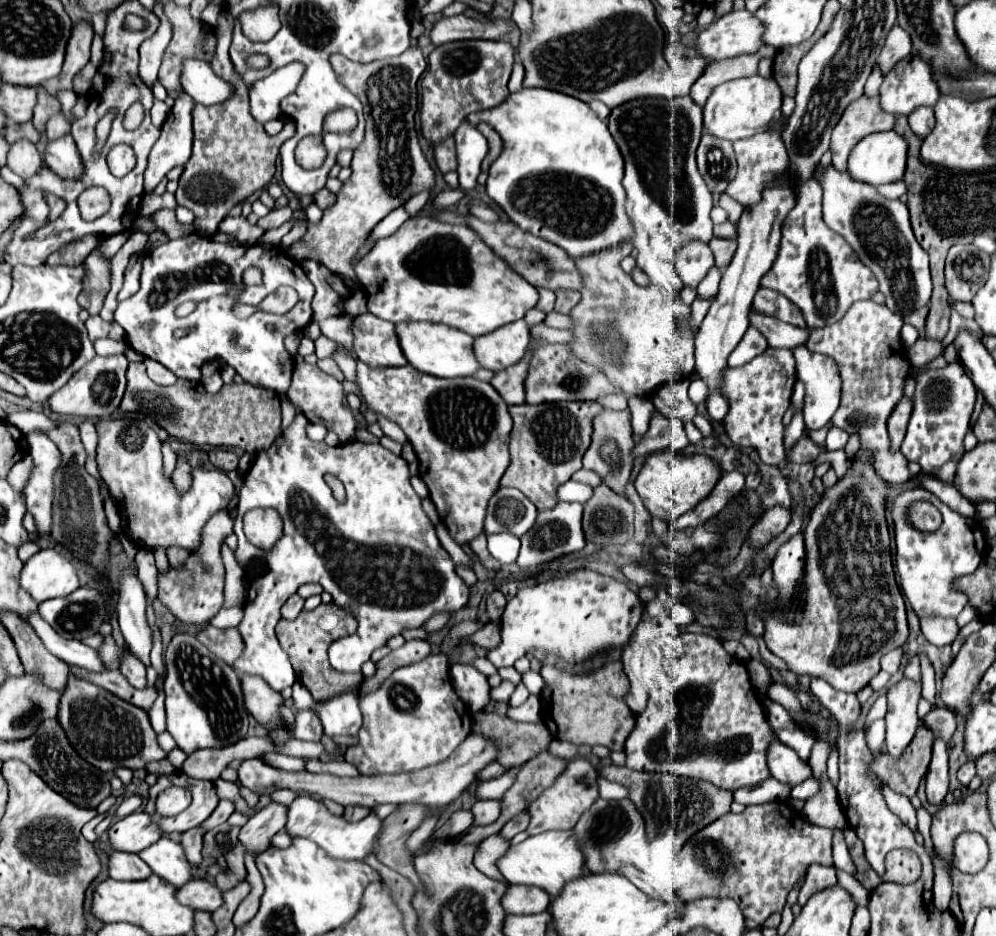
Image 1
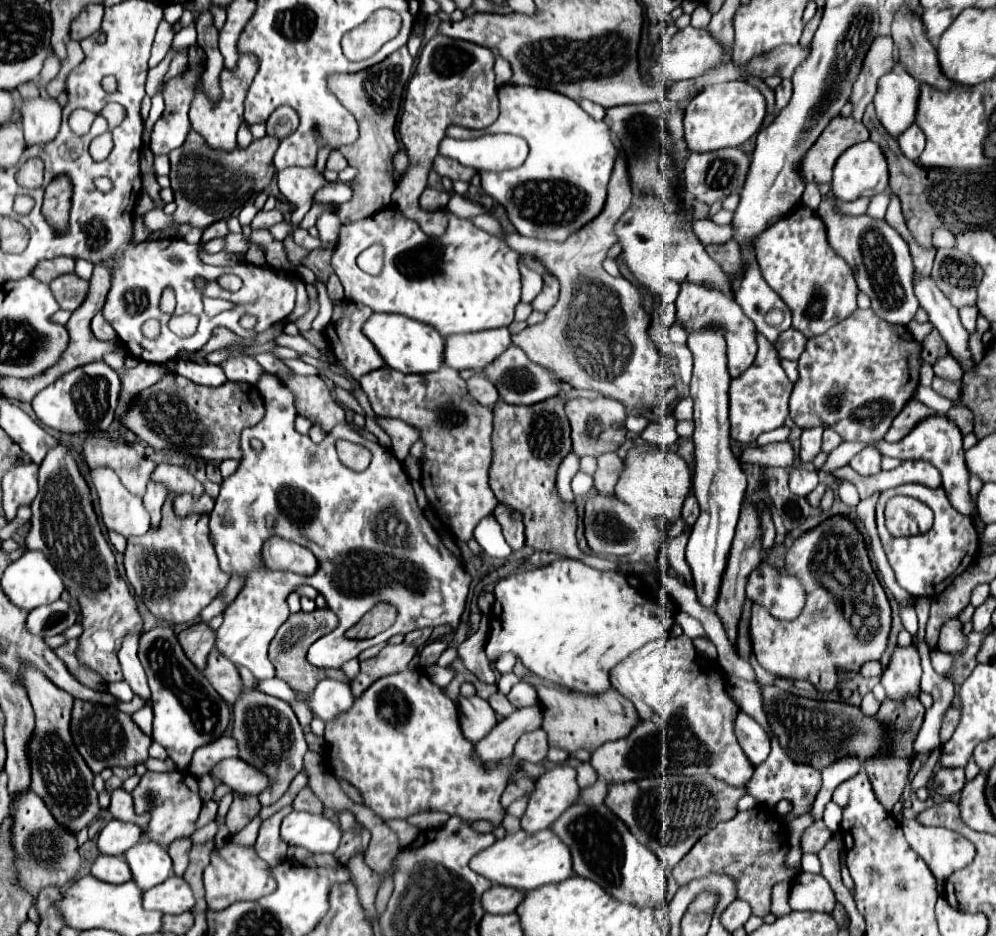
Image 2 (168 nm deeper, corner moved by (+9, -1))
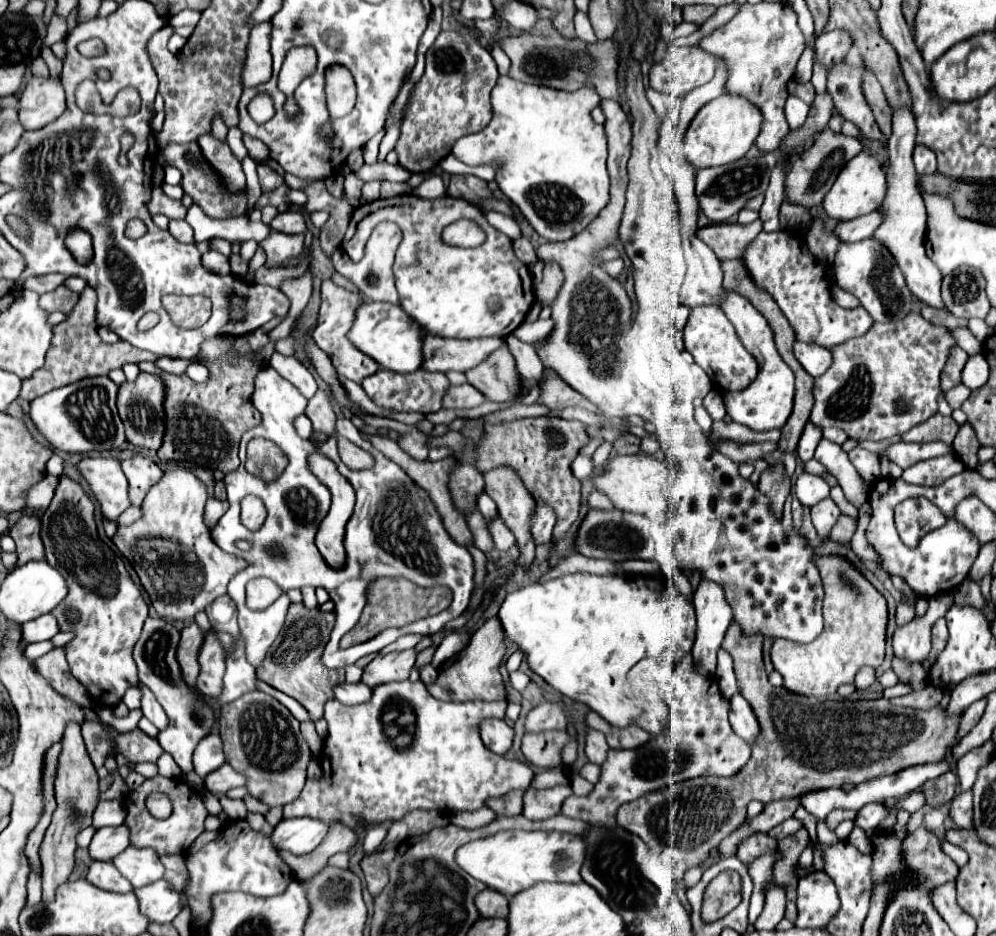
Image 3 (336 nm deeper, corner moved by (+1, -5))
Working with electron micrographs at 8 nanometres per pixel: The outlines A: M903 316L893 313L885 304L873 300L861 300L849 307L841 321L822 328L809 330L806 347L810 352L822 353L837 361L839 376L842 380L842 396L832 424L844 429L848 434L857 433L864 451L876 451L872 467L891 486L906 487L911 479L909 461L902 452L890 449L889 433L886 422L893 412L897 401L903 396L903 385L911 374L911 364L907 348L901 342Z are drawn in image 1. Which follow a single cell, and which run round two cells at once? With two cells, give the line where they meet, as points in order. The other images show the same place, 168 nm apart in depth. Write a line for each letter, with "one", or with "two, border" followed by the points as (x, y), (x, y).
A: one

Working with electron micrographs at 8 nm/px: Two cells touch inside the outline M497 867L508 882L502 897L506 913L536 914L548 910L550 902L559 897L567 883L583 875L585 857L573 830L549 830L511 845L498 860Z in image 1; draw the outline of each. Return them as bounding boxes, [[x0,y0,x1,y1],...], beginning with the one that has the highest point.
[[497,830,585,900],[502,884,551,914]]

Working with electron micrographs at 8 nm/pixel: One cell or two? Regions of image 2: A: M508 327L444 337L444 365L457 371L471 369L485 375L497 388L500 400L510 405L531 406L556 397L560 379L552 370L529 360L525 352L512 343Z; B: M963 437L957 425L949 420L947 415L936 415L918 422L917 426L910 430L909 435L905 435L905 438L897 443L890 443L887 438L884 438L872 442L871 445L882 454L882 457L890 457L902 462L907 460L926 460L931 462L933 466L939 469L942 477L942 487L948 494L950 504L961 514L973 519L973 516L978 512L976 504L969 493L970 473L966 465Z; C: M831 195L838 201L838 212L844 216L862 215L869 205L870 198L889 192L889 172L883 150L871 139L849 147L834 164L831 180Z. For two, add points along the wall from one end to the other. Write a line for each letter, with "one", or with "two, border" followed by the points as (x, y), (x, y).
A: two, border (512, 343), (495, 357), (480, 372)
B: one
C: two, border (869, 198), (859, 197), (850, 201), (838, 201)

